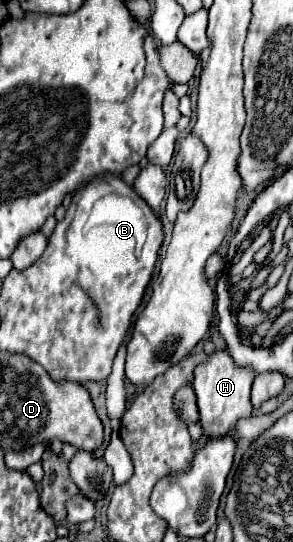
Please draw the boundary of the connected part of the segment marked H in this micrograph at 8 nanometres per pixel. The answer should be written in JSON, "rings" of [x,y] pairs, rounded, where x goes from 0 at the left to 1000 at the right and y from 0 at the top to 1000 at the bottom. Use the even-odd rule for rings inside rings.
{"rings":[[[744,646],[710,657],[703,668],[676,672],[662,683],[655,716],[676,731],[683,753],[683,786],[710,808],[805,804],[805,782],[819,771],[853,771],[867,753],[853,742],[853,712],[867,701],[867,686],[853,679],[819,679],[799,672],[778,646]]]}

